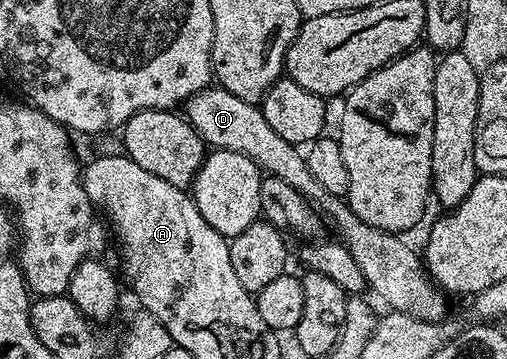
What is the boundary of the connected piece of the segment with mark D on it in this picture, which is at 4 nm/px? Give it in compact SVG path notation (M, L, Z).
M209 88L188 99L186 117L188 123L204 137L209 147L242 152L250 156L250 160L254 160L261 171L267 172L271 177L286 180L290 188L302 192L302 196L308 199L327 221L329 218L336 225L336 230L340 233L339 241L349 250L362 270L367 289L371 292L373 290L385 302L389 311L406 313L428 322L439 322L449 313L449 299L445 291L428 275L421 255L417 251L415 254L411 250L413 247L399 233L374 228L358 220L358 216L354 216L354 212L341 195L326 192L326 188L322 188L322 184L318 184L318 180L310 176L305 155L297 147L282 140L282 136L278 136L278 132L274 132L274 128L266 124L266 116L259 105L238 100L238 96L222 88Z

